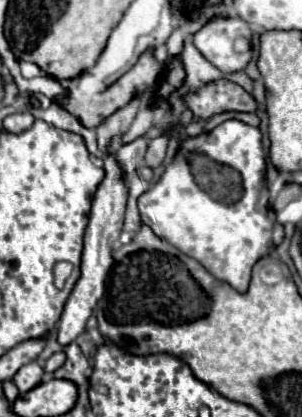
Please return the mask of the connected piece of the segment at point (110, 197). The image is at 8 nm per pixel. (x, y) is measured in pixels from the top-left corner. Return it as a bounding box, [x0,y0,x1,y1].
[58,156,128,346]

